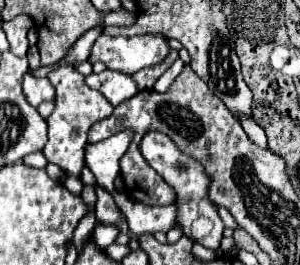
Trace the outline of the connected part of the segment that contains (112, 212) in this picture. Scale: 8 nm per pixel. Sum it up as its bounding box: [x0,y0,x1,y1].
[93,183,129,233]

